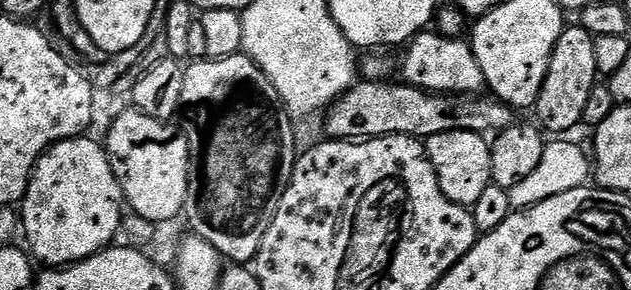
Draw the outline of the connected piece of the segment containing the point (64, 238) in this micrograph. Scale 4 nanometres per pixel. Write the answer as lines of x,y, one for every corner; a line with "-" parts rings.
91,136
58,142
40,156
39,163
31,174
27,194
21,203
21,230
27,233
27,242
31,245
29,250
34,261
39,264
44,262
42,265
47,268
62,268
106,250
114,243
117,228
125,216
122,202
123,194
119,191
119,181
113,176
111,161
100,143
98,146

